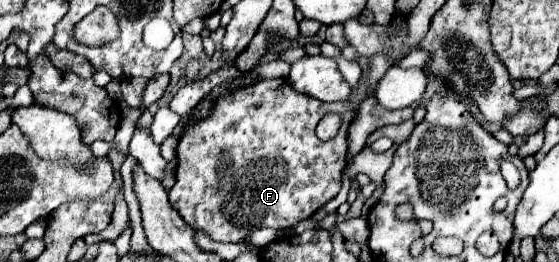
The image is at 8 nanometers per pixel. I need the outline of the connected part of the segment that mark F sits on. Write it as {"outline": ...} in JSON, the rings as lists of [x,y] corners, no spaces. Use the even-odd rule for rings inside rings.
{"outline":[[[406,20],[402,24],[390,24],[388,34],[388,52],[378,52],[368,58],[368,70],[362,72],[362,78],[356,88],[352,88],[350,98],[344,102],[324,104],[312,96],[298,96],[288,80],[272,78],[258,80],[250,86],[238,86],[230,94],[220,96],[212,102],[210,114],[186,126],[178,142],[178,166],[176,166],[176,184],[168,192],[172,208],[190,224],[192,228],[204,230],[216,242],[242,242],[248,234],[260,228],[292,228],[300,220],[310,218],[320,206],[330,202],[340,192],[340,172],[346,164],[346,132],[354,120],[354,106],[360,106],[362,100],[370,98],[370,90],[380,82],[384,72],[394,64],[400,54],[402,42],[408,36]],[[326,112],[338,112],[342,116],[342,128],[336,138],[322,142],[314,134],[316,124]]]}

